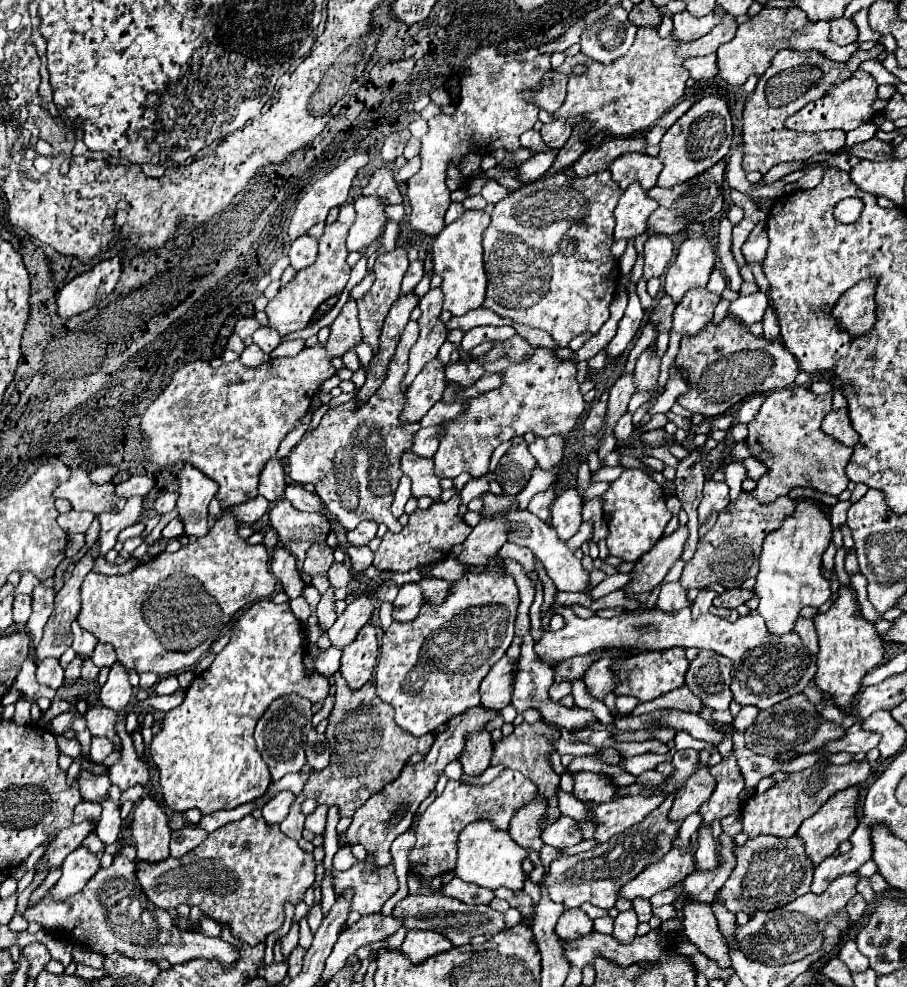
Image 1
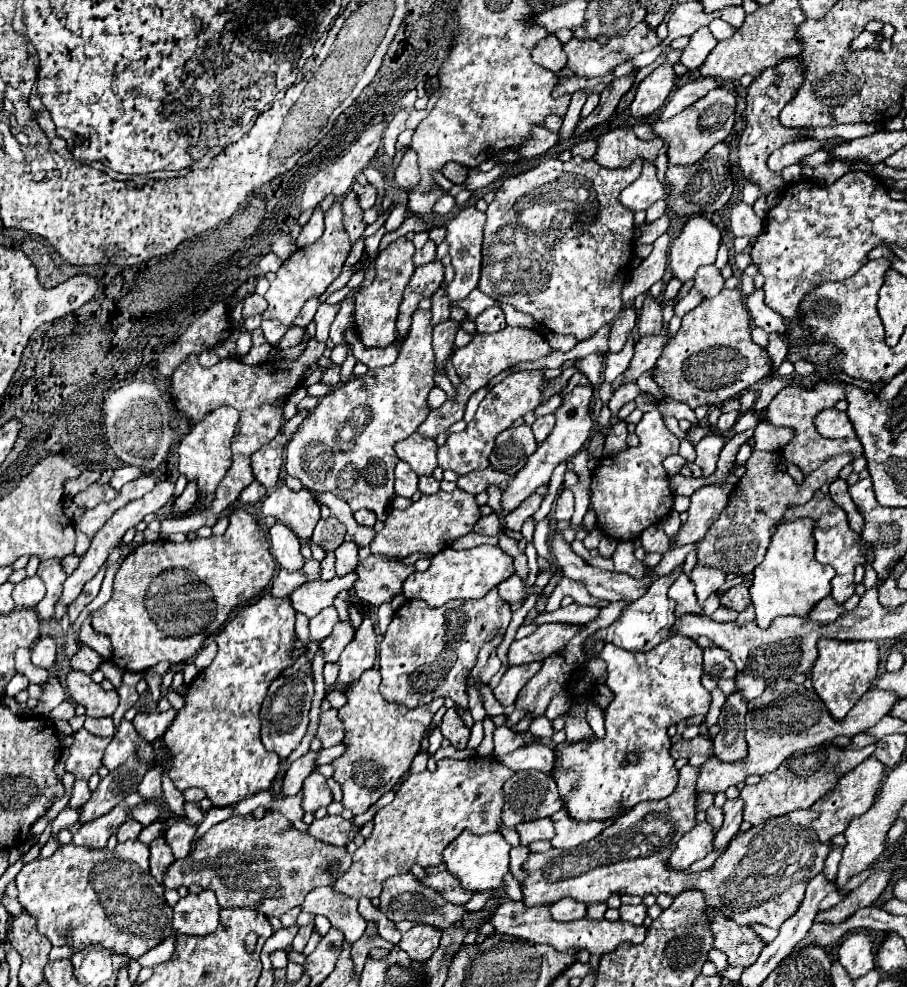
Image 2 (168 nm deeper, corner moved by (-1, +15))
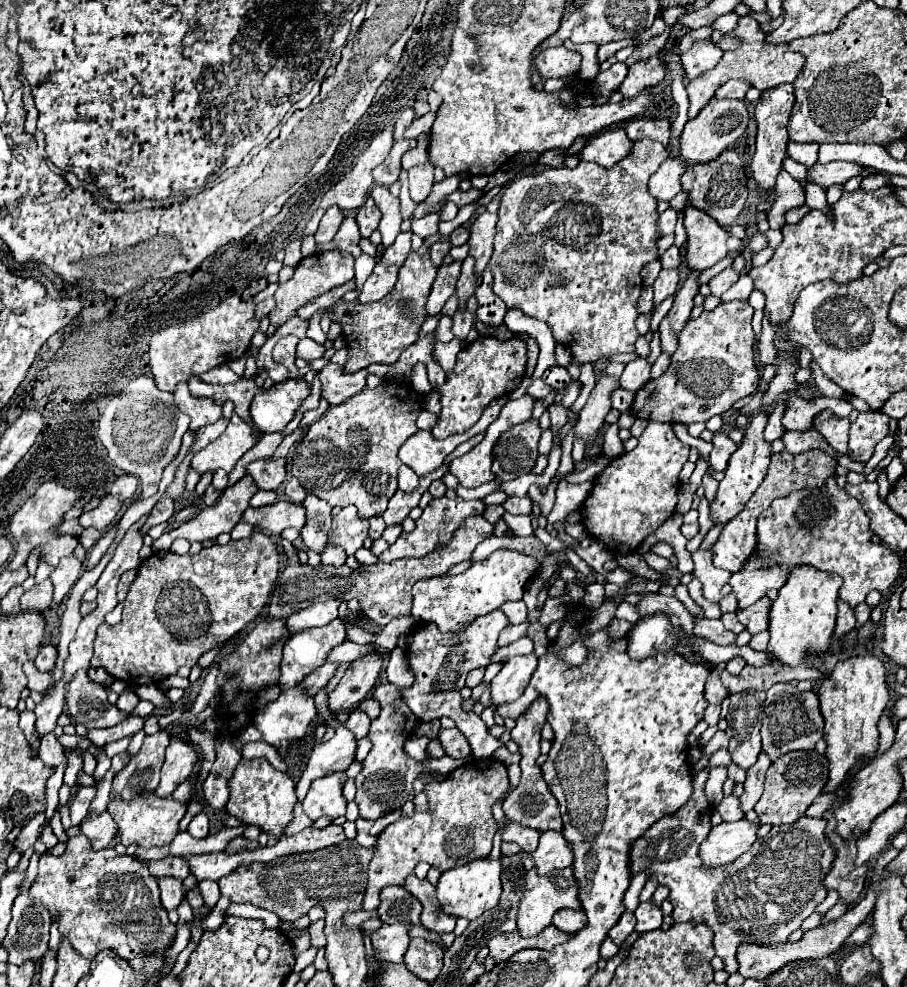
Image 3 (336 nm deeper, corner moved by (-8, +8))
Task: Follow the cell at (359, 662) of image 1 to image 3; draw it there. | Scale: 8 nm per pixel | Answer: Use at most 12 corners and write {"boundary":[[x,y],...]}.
{"boundary":[[383,655],[355,659],[333,693],[333,713],[355,709],[375,687]]}

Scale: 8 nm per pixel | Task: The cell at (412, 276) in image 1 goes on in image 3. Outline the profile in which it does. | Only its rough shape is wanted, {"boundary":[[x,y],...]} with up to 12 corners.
{"boundary":[[437,241],[431,247],[431,261],[441,267],[451,245]]}

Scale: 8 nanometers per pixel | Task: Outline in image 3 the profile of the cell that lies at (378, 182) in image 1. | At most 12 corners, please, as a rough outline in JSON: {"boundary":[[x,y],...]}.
{"boundary":[[367,197],[357,211],[361,237],[377,229],[381,211]]}

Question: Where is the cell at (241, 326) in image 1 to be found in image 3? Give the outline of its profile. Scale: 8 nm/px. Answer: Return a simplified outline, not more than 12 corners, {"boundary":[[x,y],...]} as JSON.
{"boundary":[[273,297],[257,303],[255,319],[263,317],[275,309]]}

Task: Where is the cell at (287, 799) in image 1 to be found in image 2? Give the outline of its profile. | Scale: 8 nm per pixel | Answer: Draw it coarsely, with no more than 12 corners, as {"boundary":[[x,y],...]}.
{"boundary":[[316,752],[290,764],[284,776],[284,794],[300,792],[302,782],[316,770]]}

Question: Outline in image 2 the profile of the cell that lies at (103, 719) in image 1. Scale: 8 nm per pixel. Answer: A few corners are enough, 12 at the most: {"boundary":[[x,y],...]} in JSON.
{"boundary":[[84,672],[66,676],[66,690],[86,716],[112,716],[118,708],[116,690],[104,692]]}

